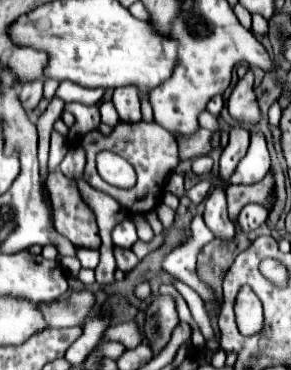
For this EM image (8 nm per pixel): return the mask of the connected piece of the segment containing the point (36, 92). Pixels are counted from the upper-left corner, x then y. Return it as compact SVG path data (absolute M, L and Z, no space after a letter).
M33 82L33 86L23 86L17 96L25 110L35 110L39 100L43 98L43 82Z

